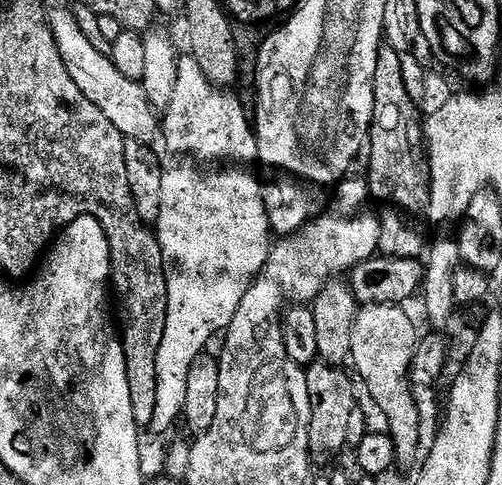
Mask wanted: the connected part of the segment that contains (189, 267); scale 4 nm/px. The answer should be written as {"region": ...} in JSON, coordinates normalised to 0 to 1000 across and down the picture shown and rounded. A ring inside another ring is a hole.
{"region":[[[365,113],[357,118],[353,167],[349,190],[341,202],[339,216],[325,231],[325,291],[329,282],[329,315],[333,330],[327,334],[329,359],[325,361],[325,427],[317,435],[317,452],[309,466],[313,478],[311,511],[325,526],[329,544],[329,614],[333,616],[333,658],[325,682],[325,707],[317,707],[317,732],[309,740],[309,773],[313,796],[309,798],[309,856],[293,880],[295,891],[329,893],[345,874],[363,866],[367,831],[371,829],[373,773],[378,771],[380,748],[388,746],[392,734],[410,726],[418,715],[416,701],[424,693],[446,689],[456,676],[460,658],[468,658],[468,641],[476,641],[476,625],[484,625],[484,608],[502,592],[506,575],[520,563],[520,553],[532,542],[540,511],[540,474],[536,470],[536,445],[528,433],[528,412],[520,400],[522,375],[502,357],[504,340],[514,338],[512,330],[512,278],[506,260],[500,256],[500,241],[488,235],[488,225],[468,202],[452,198],[452,192],[430,181],[410,163],[396,130],[384,115]]]}

